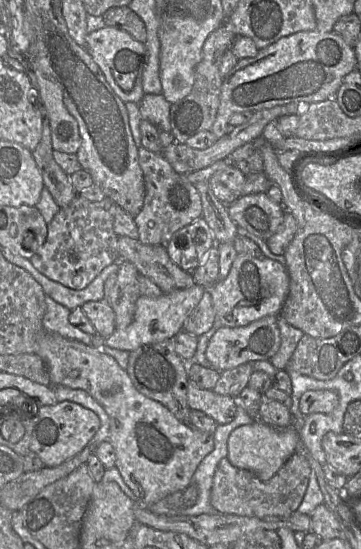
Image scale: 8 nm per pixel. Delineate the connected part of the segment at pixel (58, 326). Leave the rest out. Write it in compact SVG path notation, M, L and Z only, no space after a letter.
M45 295L46 312L42 319L47 332L57 333L64 338L79 341L86 345L93 344L93 336L81 331L69 322L71 310Z

